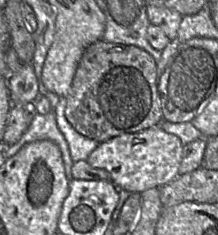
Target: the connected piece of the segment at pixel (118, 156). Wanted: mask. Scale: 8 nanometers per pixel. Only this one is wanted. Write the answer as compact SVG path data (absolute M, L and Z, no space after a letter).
M159 125L126 133L100 143L86 161L95 168L106 170L118 189L142 193L150 188L160 188L178 176L183 144L174 134L165 132Z

